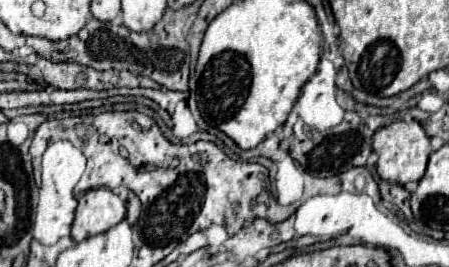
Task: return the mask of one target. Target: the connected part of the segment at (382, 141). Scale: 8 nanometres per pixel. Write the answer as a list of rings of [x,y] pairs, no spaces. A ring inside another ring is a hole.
[[[392,121],[386,127],[380,127],[374,137],[372,137],[372,149],[378,153],[378,175],[386,181],[406,185],[408,181],[418,181],[422,179],[428,163],[428,155],[432,153],[430,147],[430,137],[426,135],[424,127],[420,121]]]

